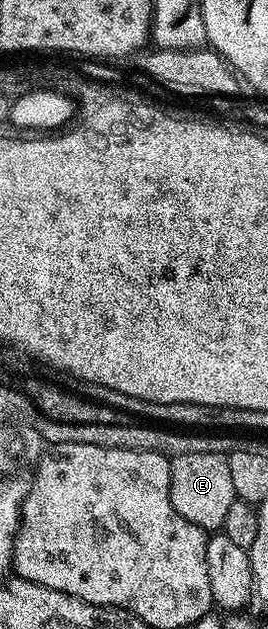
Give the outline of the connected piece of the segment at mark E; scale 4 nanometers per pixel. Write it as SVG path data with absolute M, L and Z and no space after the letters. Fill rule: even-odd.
M182 453L173 455L169 468L169 498L180 516L202 530L221 529L228 509L236 501L228 456L220 453Z

